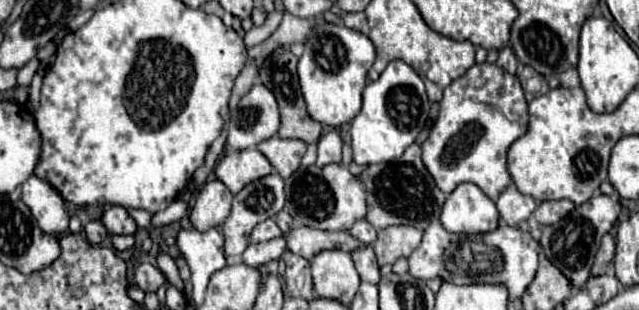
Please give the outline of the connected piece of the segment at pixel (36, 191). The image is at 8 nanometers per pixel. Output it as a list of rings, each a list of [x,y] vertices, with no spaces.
[[[31,176],[23,184],[23,202],[29,206],[43,232],[51,232],[55,236],[67,232],[69,216],[63,208],[63,198],[55,188],[51,188],[51,184],[47,184],[47,180]]]

